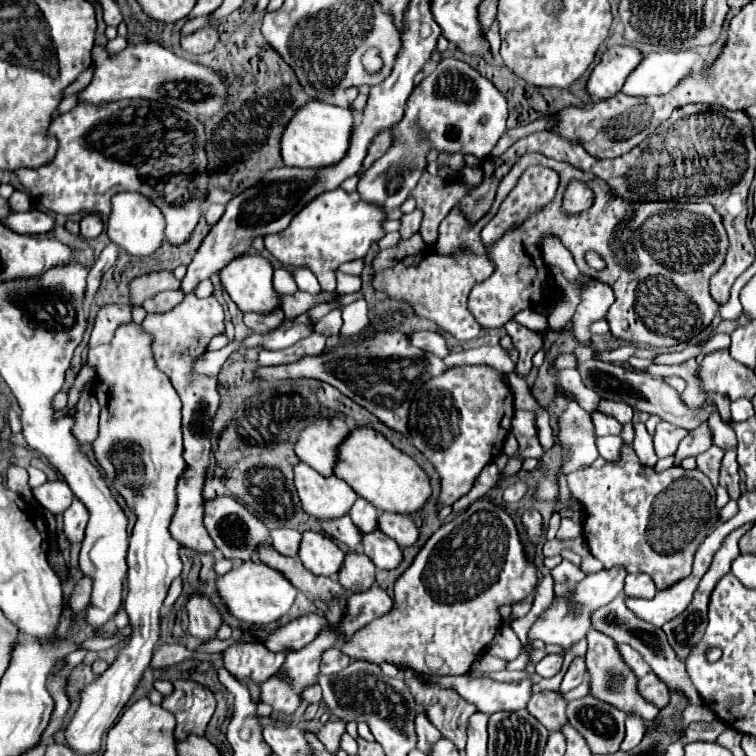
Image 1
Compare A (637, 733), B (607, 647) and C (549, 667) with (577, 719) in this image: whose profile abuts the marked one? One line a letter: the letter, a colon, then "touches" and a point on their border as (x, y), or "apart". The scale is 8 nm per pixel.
A: touches (624, 732)
B: touches (608, 703)
C: apart

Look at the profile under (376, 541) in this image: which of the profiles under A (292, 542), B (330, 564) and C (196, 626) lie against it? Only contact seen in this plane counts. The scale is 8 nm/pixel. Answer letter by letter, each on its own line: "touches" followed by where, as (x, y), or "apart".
A: apart
B: apart
C: apart

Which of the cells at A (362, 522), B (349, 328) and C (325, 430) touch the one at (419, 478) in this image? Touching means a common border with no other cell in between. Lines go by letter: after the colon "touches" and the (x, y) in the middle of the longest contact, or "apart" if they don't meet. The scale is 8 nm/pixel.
A: touches (370, 503)
B: apart
C: touches (336, 450)

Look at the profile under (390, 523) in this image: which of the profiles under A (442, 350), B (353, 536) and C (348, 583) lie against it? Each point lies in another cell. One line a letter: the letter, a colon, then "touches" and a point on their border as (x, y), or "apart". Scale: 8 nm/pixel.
A: apart
B: apart
C: apart

